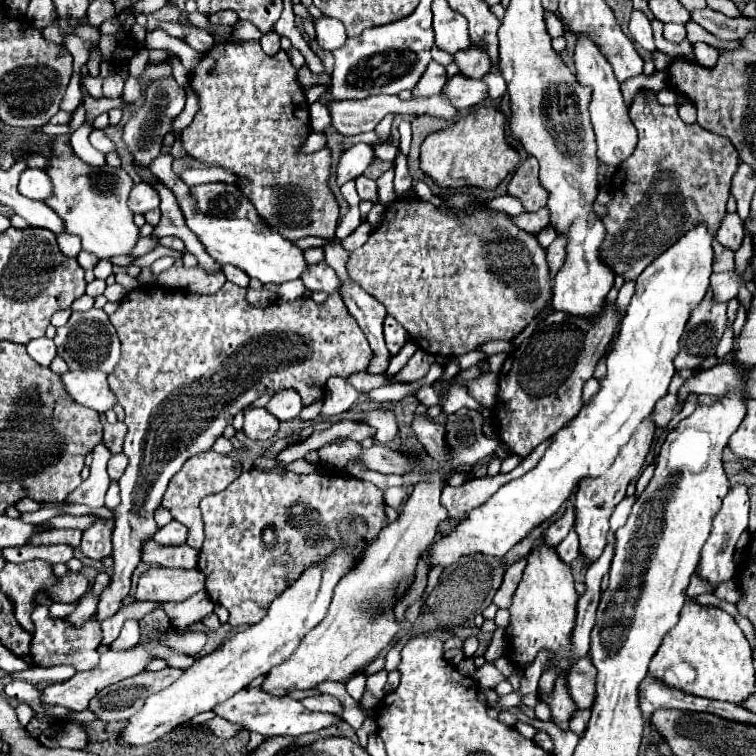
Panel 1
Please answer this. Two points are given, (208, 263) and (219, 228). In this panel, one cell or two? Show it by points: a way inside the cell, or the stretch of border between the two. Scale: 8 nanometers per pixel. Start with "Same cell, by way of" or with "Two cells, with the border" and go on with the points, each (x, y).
Two cells, with the border (159, 183), (174, 193), (180, 205), (180, 210), (185, 216), (187, 227), (197, 235), (207, 253), (222, 266)

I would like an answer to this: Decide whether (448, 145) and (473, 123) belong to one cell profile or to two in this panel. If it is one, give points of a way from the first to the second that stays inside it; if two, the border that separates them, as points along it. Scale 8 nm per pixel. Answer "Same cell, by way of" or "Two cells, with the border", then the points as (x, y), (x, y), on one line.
Same cell, by way of (462, 136)

